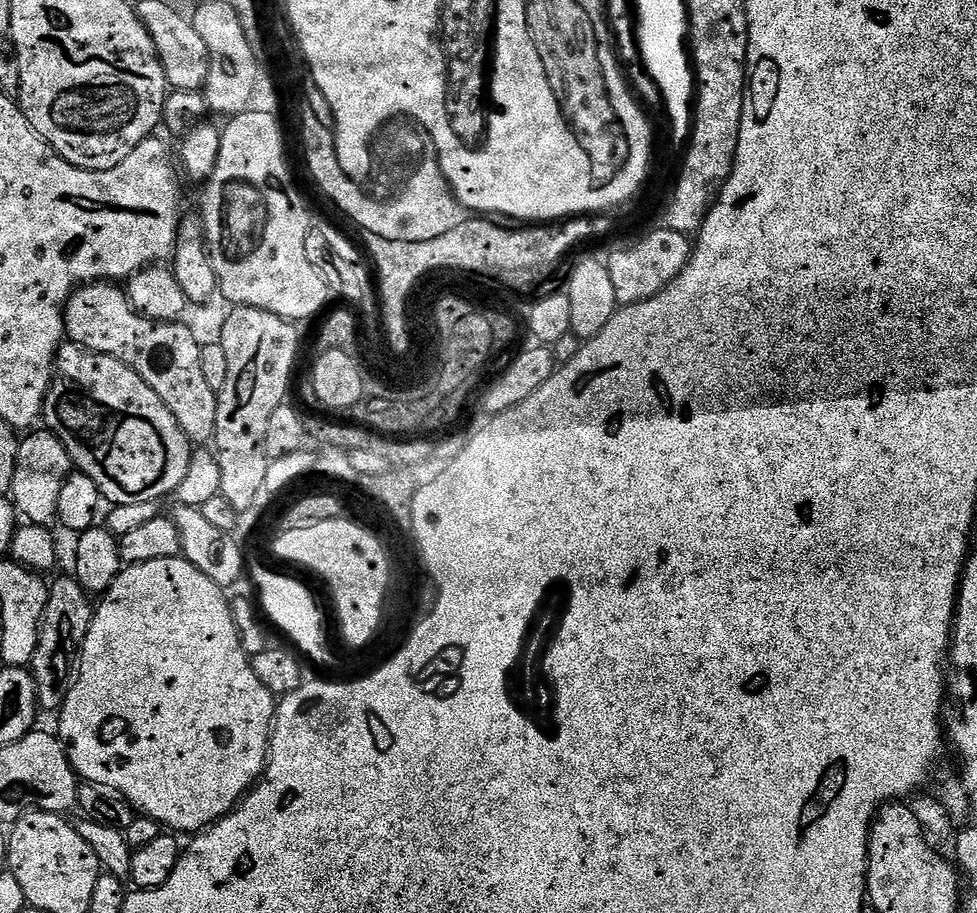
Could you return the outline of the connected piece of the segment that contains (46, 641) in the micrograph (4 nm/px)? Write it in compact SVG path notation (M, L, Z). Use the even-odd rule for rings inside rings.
M71 575L61 580L52 580L48 590L46 614L40 626L40 641L34 654L30 671L36 679L36 693L43 711L59 713L64 699L68 697L68 689L72 687L74 673L78 668L78 657L84 640L88 636L88 628L92 625L94 611L90 593Z

